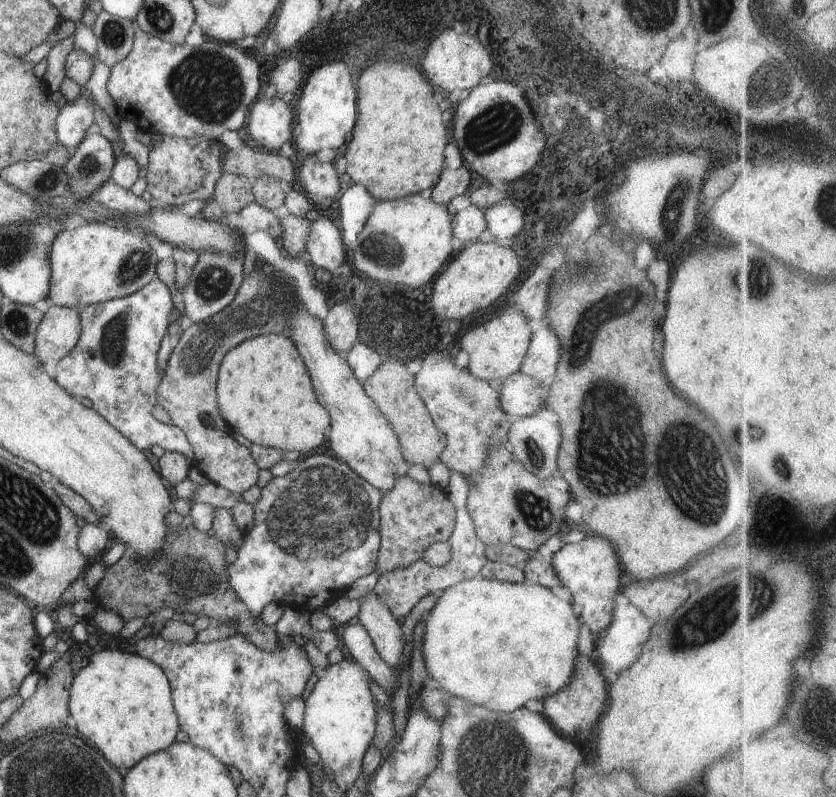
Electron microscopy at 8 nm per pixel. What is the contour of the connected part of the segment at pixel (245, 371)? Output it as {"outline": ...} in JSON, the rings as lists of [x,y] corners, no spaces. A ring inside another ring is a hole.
{"outline":[[[284,333],[249,338],[228,350],[220,364],[216,392],[220,416],[227,422],[233,434],[244,436],[250,442],[263,447],[292,450],[301,455],[312,452],[324,442],[324,432],[331,423],[330,414],[318,402],[311,376],[294,342]]]}

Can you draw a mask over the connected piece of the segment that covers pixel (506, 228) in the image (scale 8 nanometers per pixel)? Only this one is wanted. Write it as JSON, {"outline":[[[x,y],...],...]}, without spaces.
{"outline":[[[508,202],[492,205],[484,212],[487,229],[496,240],[515,239],[524,228],[524,214],[516,206],[508,206]]]}

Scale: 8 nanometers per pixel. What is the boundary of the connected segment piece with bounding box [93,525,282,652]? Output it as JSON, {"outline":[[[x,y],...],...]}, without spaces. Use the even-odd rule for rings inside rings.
{"outline":[[[190,525],[180,532],[169,531],[164,548],[155,556],[138,560],[134,554],[127,553],[114,565],[106,567],[104,577],[93,589],[93,600],[98,608],[116,612],[124,623],[133,618],[146,618],[164,607],[173,608],[177,613],[206,616],[218,625],[234,624],[248,642],[262,650],[276,652],[282,639],[238,598],[228,582],[226,567],[225,544]]]}

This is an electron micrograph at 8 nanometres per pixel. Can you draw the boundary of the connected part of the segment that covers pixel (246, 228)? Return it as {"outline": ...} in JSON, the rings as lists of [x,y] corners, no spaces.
{"outline":[[[254,202],[240,211],[240,232],[245,236],[264,231],[272,238],[282,238],[282,222],[272,211]]]}

